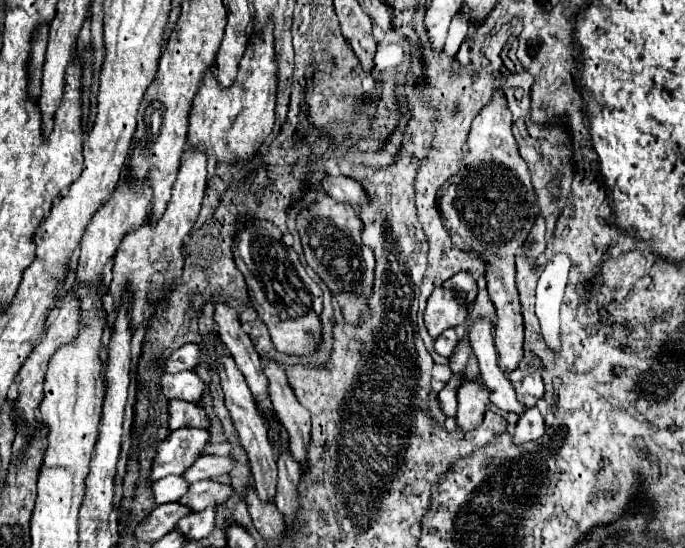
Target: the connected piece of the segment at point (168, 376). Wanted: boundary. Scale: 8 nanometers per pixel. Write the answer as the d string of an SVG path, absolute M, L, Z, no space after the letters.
M183 371L183 373L165 373L161 377L163 395L167 399L185 399L199 403L203 393L207 391L207 383L195 373L195 371Z

